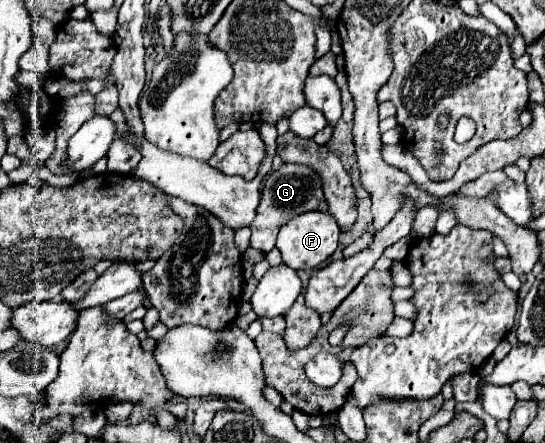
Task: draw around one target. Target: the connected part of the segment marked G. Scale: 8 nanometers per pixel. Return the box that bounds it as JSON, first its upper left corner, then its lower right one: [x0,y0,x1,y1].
[250,163,328,253]

